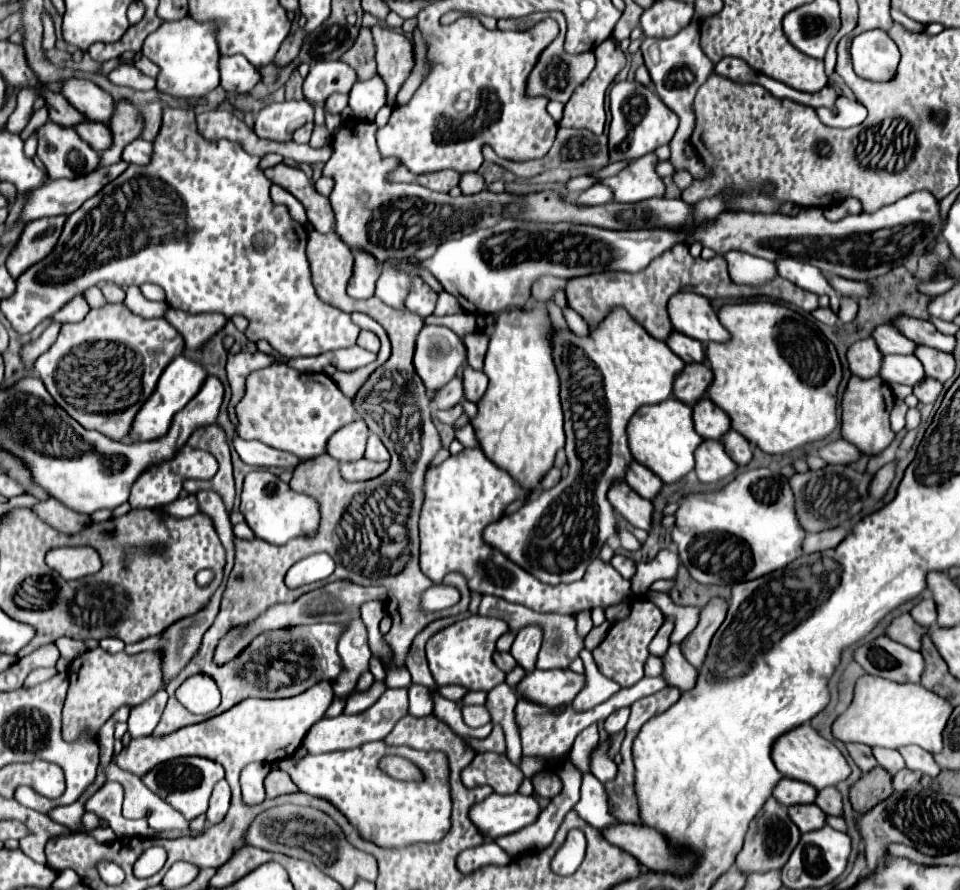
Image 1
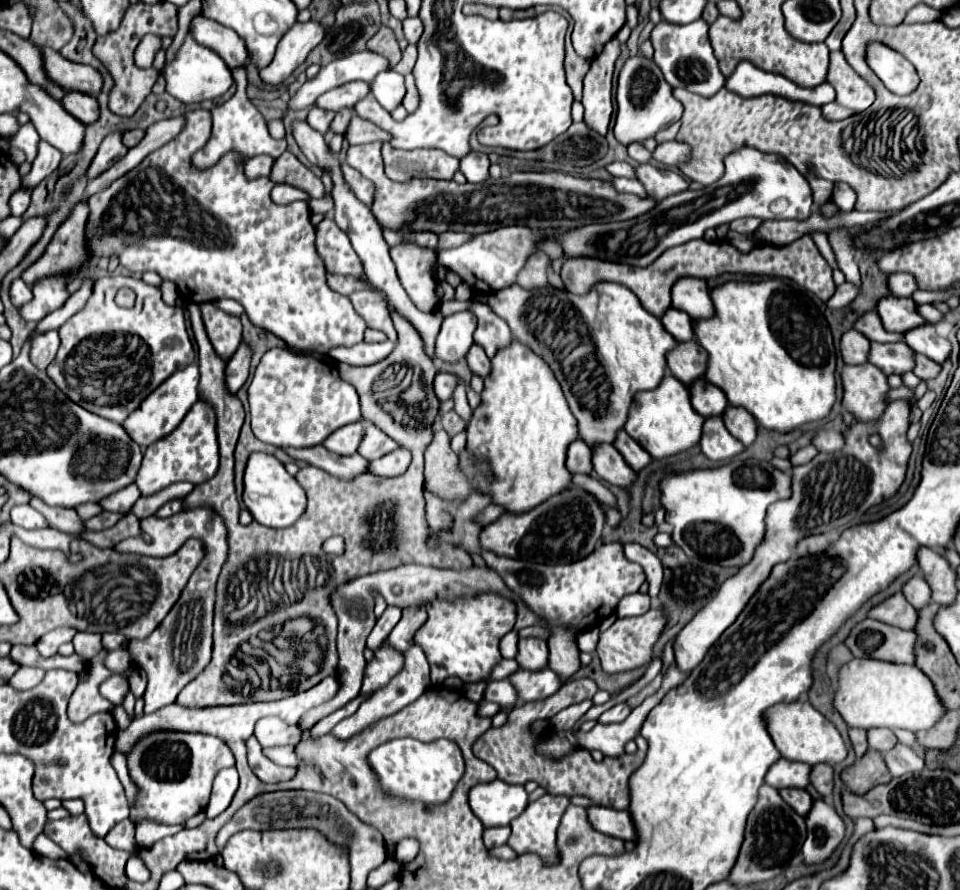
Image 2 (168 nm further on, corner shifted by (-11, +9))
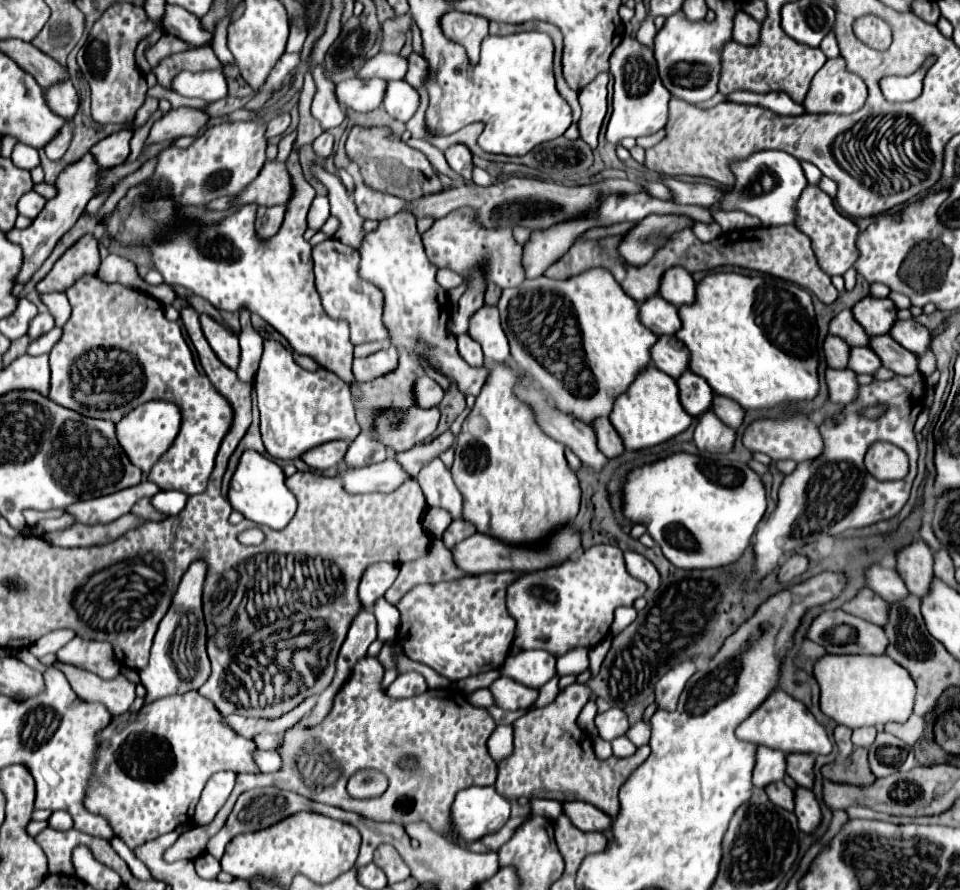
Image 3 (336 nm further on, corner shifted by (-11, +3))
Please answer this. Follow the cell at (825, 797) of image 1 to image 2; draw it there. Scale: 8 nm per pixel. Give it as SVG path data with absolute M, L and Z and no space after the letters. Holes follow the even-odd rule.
M813 765L811 767L811 785L819 795L829 797L833 791L833 769L831 765Z

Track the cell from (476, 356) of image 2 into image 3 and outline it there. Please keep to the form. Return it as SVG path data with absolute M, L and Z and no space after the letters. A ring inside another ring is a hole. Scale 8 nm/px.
M459 335L459 355L471 365L471 367L483 367L483 351L477 341L473 341L469 335Z

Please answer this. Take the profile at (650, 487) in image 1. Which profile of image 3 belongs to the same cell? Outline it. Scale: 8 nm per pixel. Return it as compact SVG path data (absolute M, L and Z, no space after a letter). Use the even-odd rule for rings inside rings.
M603 419L603 423L595 423L595 433L597 433L597 443L599 443L599 449L603 451L605 457L613 459L613 457L619 457L625 453L625 445L623 445L623 439L619 437L619 433L615 431L615 427Z

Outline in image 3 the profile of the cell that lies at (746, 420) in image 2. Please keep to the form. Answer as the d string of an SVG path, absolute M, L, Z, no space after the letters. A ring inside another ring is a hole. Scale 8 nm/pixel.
M715 397L713 399L713 413L731 429L739 429L743 423L743 409L739 407L739 403L735 403L733 399L727 397Z

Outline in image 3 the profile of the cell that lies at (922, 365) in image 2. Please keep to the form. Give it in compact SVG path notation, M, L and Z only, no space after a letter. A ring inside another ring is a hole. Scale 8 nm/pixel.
M889 335L871 337L871 347L875 347L879 359L883 361L883 367L891 369L897 375L913 375L919 371L919 359L903 349L899 343L895 343Z

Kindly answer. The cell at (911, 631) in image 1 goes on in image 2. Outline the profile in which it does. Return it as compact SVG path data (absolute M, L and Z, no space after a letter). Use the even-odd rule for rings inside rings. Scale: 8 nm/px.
M895 593L895 595L887 597L885 601L881 601L867 613L867 617L893 625L893 627L899 627L899 629L909 629L909 631L917 623L917 611L913 605L907 603L903 593Z

